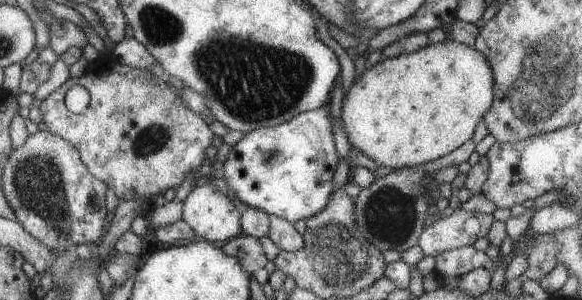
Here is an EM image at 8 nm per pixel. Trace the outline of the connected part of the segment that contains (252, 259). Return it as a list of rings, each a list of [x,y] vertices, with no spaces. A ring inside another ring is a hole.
[[[241,234],[240,237],[233,238],[232,241],[220,244],[220,246],[233,258],[239,259],[249,275],[264,268],[268,263],[259,238]]]

